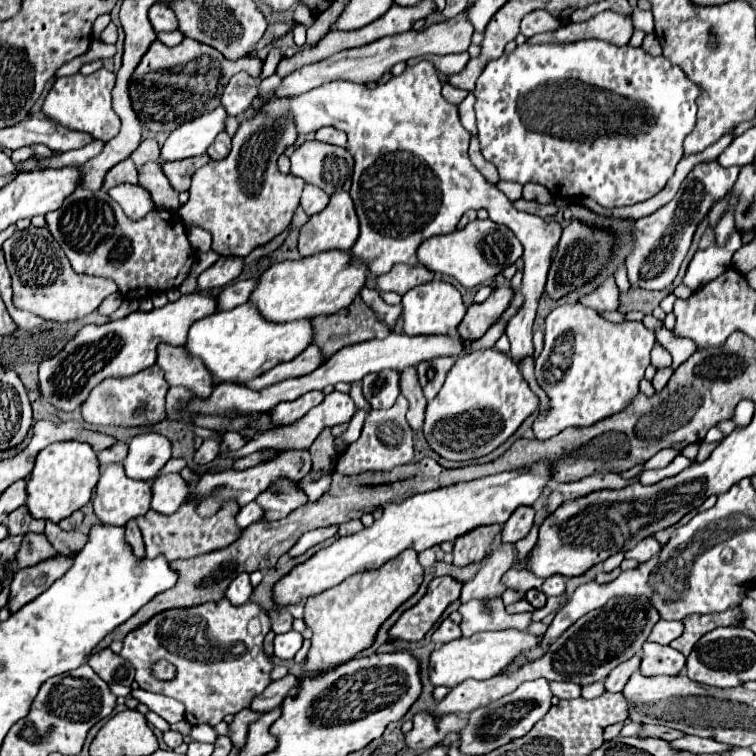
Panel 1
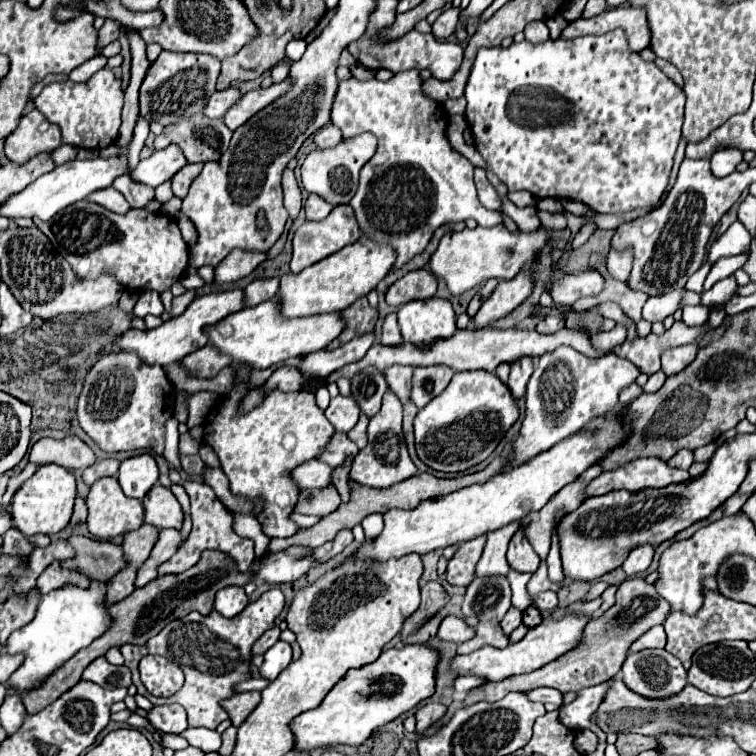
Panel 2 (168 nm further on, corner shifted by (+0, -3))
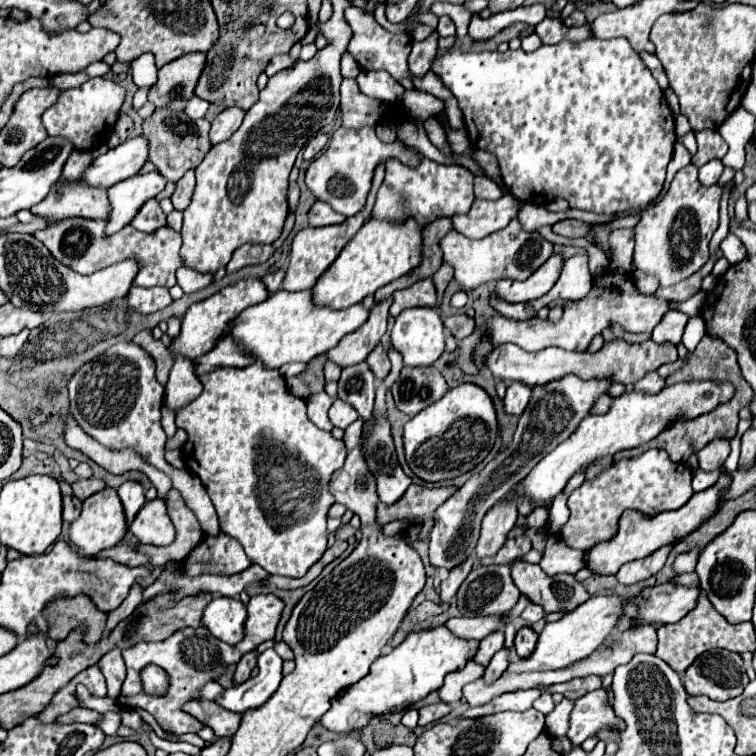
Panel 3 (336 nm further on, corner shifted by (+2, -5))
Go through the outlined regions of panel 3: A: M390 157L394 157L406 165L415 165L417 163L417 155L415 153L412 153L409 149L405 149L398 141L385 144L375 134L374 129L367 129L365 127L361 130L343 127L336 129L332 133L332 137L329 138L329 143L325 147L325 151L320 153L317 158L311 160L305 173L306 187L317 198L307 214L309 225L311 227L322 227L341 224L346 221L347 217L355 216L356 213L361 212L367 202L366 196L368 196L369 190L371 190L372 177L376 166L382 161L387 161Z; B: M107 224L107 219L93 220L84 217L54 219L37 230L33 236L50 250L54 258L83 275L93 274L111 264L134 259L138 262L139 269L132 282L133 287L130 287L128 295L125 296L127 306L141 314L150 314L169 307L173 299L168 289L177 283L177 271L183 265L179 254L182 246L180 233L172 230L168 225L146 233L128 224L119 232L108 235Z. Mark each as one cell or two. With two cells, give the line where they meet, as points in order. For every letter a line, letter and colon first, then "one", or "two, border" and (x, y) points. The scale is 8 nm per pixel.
A: two, border (317, 199), (325, 201), (336, 211), (347, 216)
B: two, border (133, 287), (163, 286), (167, 289)

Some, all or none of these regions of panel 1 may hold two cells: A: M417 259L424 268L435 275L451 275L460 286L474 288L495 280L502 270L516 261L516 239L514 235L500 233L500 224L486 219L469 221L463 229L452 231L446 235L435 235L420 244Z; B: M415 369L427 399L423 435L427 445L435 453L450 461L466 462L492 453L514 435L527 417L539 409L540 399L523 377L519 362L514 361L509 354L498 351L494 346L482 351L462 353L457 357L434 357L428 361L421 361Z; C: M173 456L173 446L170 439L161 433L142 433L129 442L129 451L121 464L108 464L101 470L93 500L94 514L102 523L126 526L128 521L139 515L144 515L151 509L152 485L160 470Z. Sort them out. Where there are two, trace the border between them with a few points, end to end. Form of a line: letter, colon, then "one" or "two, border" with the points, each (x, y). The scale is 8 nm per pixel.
A: one
B: two, border (457, 357), (445, 374), (444, 382), (438, 392), (427, 402)
C: two, border (122, 462), (124, 472), (129, 477), (133, 479), (149, 479), (151, 481)

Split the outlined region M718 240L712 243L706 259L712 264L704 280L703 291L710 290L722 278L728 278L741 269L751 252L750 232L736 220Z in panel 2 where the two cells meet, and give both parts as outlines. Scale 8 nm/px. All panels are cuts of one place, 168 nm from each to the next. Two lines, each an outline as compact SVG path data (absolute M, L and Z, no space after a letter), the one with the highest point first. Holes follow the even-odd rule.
M736 220L718 240L712 243L706 259L713 265L719 258L737 256L740 254L749 254L751 252L750 232L746 227Z
M740 254L737 256L719 258L719 260L714 263L704 280L703 291L710 290L714 284L716 284L722 278L728 278L733 275L736 270L741 269L746 260L748 260L749 254Z

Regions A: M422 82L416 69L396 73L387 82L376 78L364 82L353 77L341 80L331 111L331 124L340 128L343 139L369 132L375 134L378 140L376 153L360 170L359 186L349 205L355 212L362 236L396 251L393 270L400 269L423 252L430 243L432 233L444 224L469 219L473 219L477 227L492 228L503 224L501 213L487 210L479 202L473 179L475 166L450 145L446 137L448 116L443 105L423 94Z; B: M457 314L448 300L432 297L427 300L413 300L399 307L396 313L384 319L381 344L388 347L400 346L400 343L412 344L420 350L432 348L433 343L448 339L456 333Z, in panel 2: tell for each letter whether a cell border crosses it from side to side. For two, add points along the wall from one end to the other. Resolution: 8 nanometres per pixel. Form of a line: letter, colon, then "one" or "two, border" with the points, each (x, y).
A: one
B: two, border (397, 314), (396, 320), (403, 342)

